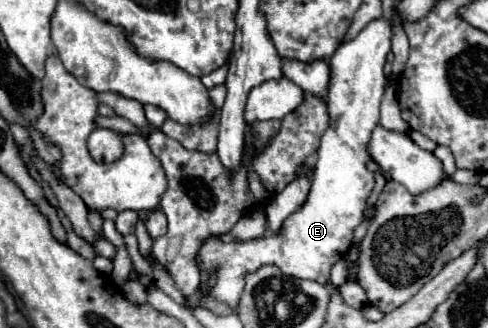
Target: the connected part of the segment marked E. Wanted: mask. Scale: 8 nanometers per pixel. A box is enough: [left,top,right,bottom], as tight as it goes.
[195,19,391,309]

